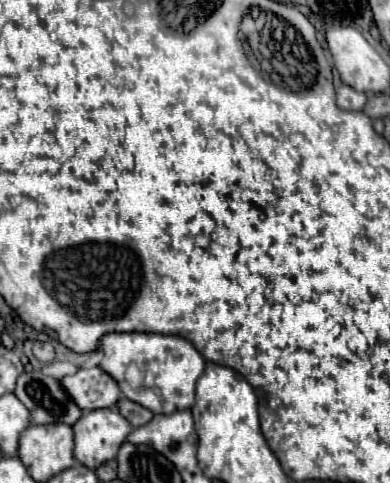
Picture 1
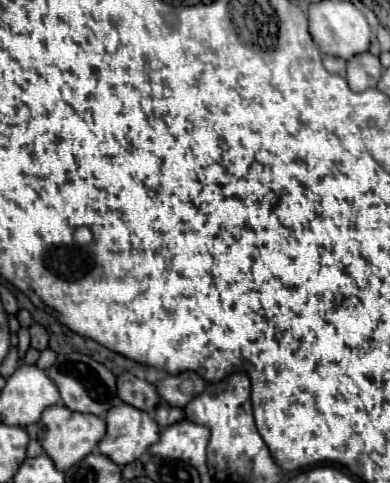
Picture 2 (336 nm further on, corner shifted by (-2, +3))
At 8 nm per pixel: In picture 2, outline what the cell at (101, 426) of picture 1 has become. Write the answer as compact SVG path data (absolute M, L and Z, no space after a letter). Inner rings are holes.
M116 403L106 415L106 423L108 431L98 449L122 467L142 457L160 439L160 427L150 413L126 403Z

